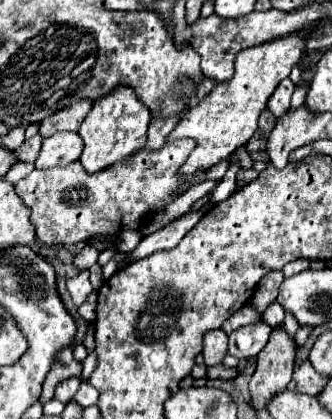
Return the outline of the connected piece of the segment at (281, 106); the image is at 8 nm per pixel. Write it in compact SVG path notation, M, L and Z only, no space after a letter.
M287 77L287 79L283 79L283 81L279 83L279 87L275 89L275 93L269 97L269 105L267 105L267 107L271 109L271 113L273 113L275 117L281 117L283 113L289 111L289 101L291 101L293 89L295 89L295 85L293 85L293 81Z

